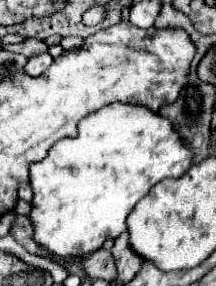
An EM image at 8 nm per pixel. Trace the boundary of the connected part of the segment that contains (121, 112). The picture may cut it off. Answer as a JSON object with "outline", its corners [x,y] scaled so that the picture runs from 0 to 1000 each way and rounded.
{"outline":[[[514,360],[421,395],[412,409],[366,423],[356,479],[264,493],[208,556],[153,570],[144,591],[144,654],[153,654],[153,738],[144,773],[162,794],[162,843],[199,857],[227,885],[273,899],[375,899],[384,885],[431,885],[468,871],[495,829],[542,829],[588,801],[579,773],[634,703],[671,689],[671,675],[755,619],[819,626],[875,598],[894,577],[894,528],[819,465],[801,430],[681,381],[671,367],[625,360]]]}

